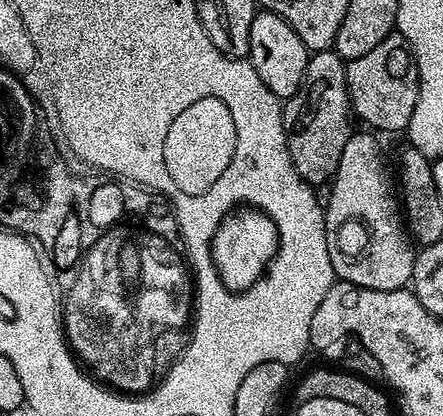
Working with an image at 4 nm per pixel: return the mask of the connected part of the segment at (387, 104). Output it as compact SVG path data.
M395 31L389 33L378 47L371 49L367 55L358 55L358 59L347 62L346 87L352 100L352 111L357 118L365 121L367 128L372 131L384 133L396 133L407 130L410 123L410 115L414 115L414 103L418 103L418 91L420 90L420 76L412 49L406 43L406 39Z

